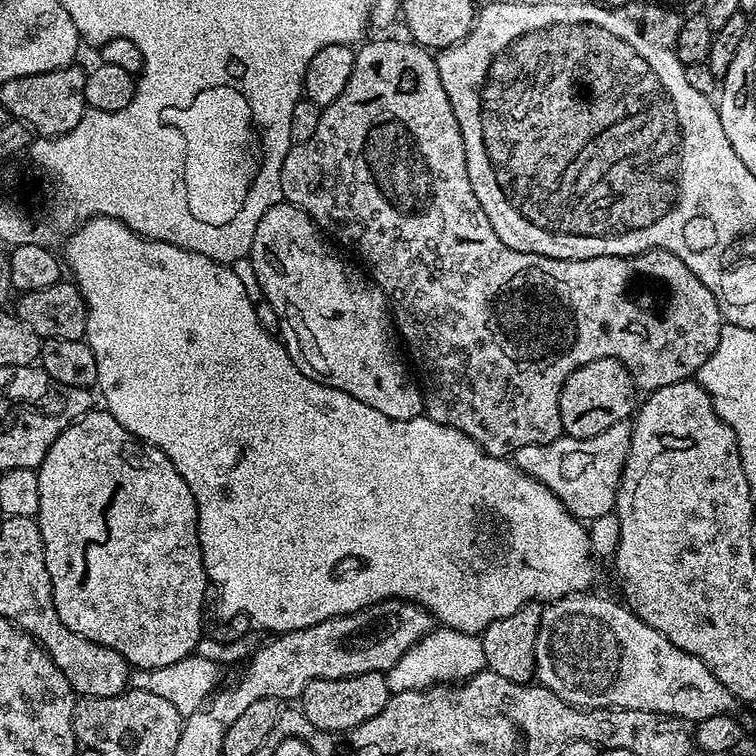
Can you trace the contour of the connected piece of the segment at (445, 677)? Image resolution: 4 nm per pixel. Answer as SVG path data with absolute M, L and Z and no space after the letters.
M441 627L416 641L413 648L406 650L406 654L402 654L402 658L393 668L387 669L388 690L395 694L430 688L437 682L463 682L475 672L485 671L485 668L479 635L454 632L451 628Z

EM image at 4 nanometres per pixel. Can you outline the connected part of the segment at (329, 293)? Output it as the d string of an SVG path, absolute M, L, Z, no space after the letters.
M287 202L266 210L266 214L262 214L262 222L258 222L258 230L254 230L250 259L258 274L263 299L274 306L278 314L282 343L288 349L290 358L302 374L342 390L358 398L358 402L366 402L366 406L374 406L374 410L382 410L386 418L409 420L421 415L424 412L424 394L414 376L412 381L396 349L398 336L394 331L387 296L375 283L369 282L363 275L360 277L350 265L343 264L324 245L323 239L325 237L316 223L301 208Z

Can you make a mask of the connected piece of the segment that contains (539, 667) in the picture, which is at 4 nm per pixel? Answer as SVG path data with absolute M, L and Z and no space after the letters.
M573 594L567 597L566 604L569 604L568 612L564 612L566 606L564 600L551 601L550 606L543 609L540 617L540 629L536 635L536 670L535 679L539 681L543 687L548 688L554 694L561 696L567 704L572 704L575 708L629 708L630 710L646 710L647 712L661 712L667 716L678 716L681 720L689 722L699 722L706 718L714 718L722 716L733 711L732 707L737 706L738 700L732 696L730 690L726 690L726 686L722 686L722 682L718 682L718 678L714 678L714 674L709 668L696 656L686 654L682 650L678 650L678 646L674 646L674 642L670 642L658 630L654 630L648 624L643 624L636 617L636 613L623 603L615 604L612 600L607 600L604 596L592 596L593 594Z

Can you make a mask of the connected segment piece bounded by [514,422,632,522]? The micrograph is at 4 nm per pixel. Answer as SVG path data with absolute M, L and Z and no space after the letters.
M625 422L594 434L594 438L574 438L561 435L549 444L522 446L514 454L514 463L526 476L546 485L565 508L581 522L591 522L611 513L616 506L620 476L632 445L632 424Z

